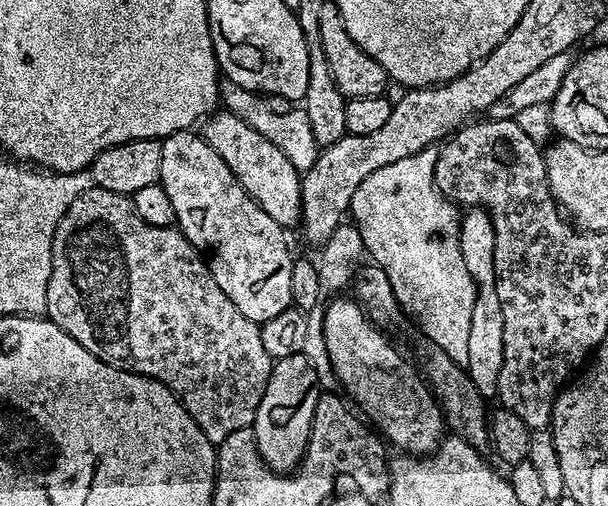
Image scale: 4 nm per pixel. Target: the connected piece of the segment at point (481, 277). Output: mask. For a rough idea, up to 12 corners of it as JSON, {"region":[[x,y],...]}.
{"region":[[459,216],[462,258],[477,287],[463,362],[485,397],[502,373],[502,301],[494,221]]}

